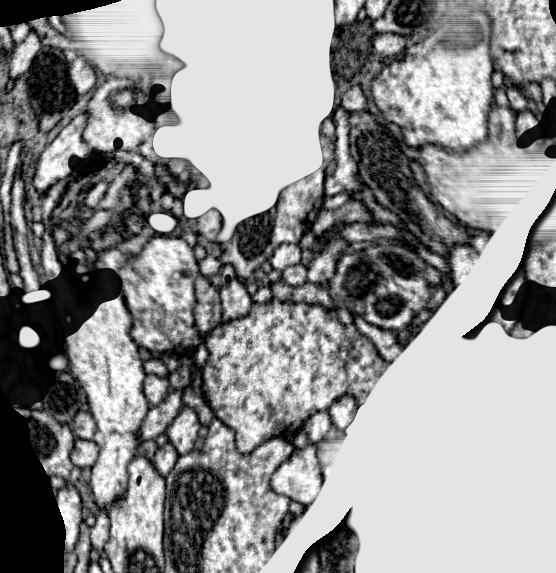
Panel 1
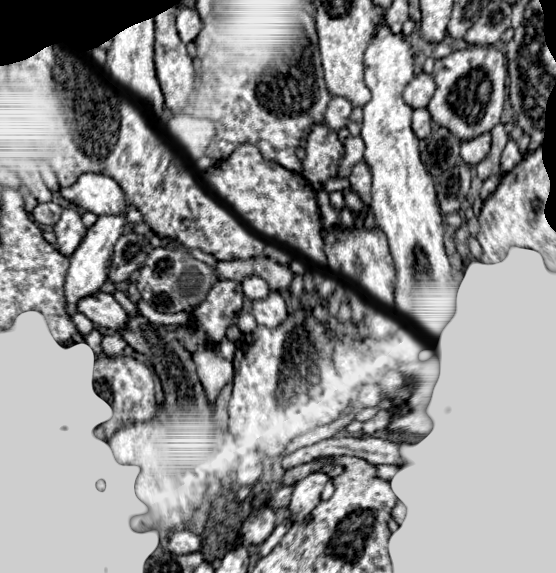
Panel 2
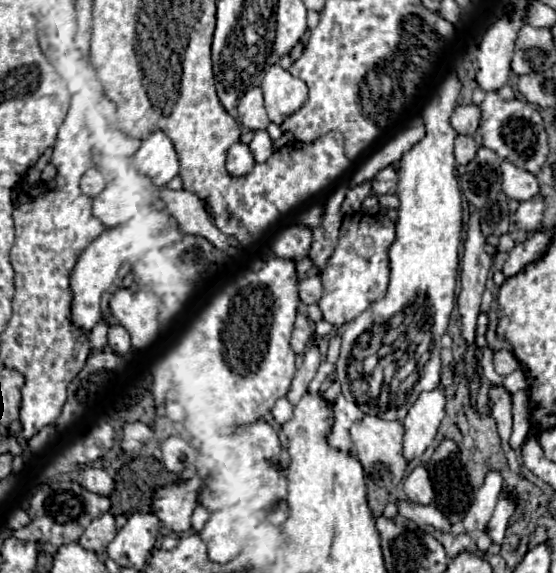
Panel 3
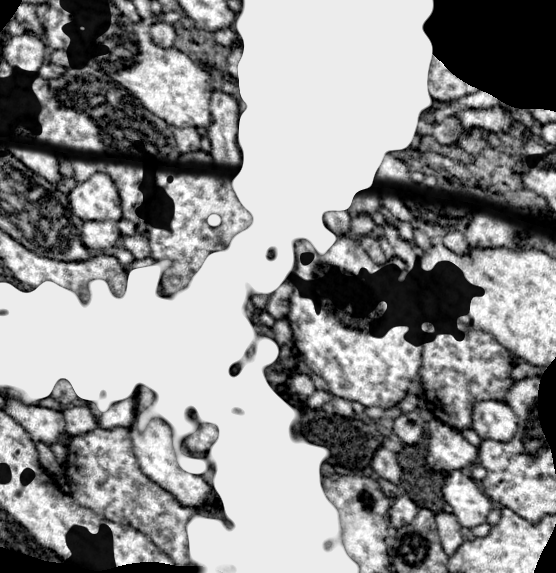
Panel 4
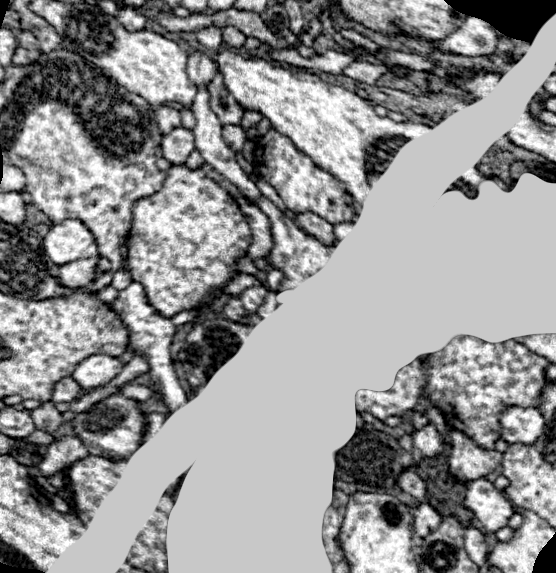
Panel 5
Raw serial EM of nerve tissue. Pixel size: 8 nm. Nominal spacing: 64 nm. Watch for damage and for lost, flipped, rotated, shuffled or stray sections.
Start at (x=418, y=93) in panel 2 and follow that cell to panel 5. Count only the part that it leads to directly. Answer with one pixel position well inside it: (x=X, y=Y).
(x=213, y=36)

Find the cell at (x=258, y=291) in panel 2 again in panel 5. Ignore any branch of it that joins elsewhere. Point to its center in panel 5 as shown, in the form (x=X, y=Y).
(x=252, y=298)

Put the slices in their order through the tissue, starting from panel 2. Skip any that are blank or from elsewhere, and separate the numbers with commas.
2, 1, 3, 4, 5

